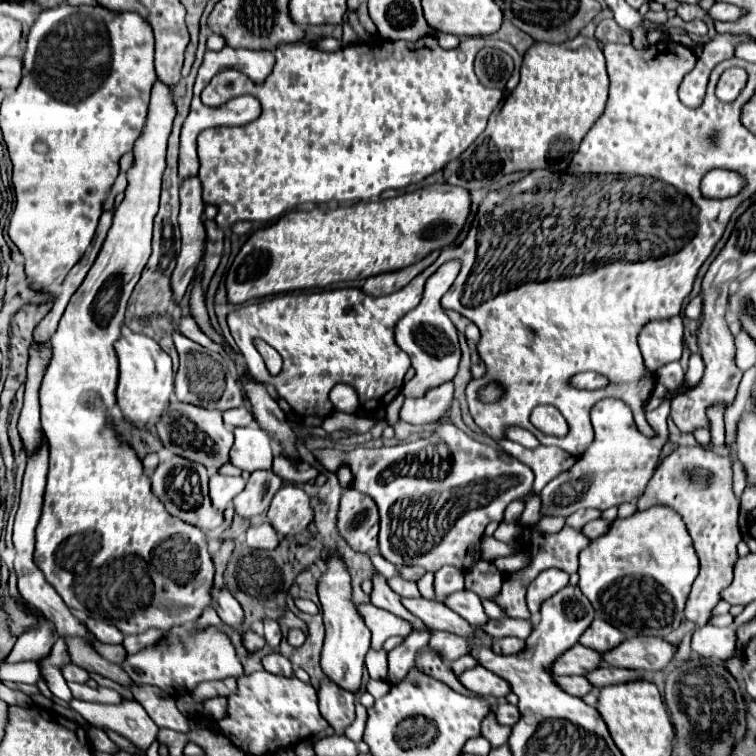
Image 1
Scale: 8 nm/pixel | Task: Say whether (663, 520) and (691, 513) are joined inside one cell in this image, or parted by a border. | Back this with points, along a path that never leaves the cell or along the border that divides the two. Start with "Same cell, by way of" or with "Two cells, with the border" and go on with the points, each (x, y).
Two cells, with the border (638, 511), (645, 511), (655, 506), (666, 506), (669, 510), (676, 511), (684, 520), (700, 562), (700, 572), (692, 585), (689, 596)

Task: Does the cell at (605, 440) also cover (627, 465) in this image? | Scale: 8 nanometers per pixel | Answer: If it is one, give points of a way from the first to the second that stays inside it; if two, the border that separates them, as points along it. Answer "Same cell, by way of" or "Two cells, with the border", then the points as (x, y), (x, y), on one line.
Same cell, by way of (616, 452)

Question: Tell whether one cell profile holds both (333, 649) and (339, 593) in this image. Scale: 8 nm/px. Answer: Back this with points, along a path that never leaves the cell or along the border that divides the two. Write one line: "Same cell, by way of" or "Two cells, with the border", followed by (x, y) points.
Same cell, by way of (336, 621)

